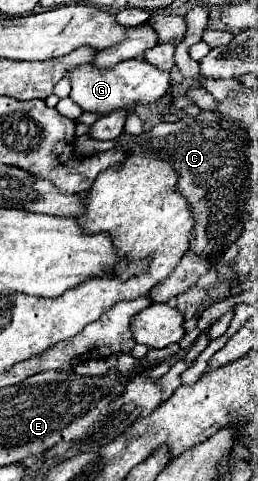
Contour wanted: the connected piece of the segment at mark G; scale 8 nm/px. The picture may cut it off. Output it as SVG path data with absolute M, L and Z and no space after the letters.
M136 57L136 59L122 61L114 65L112 69L98 69L98 67L92 67L92 63L78 65L78 67L72 67L66 73L66 77L70 79L70 85L72 85L70 99L76 105L80 105L84 111L96 111L96 113L106 115L120 107L132 109L134 105L144 105L144 103L160 99L168 91L170 75L146 63L142 57Z

